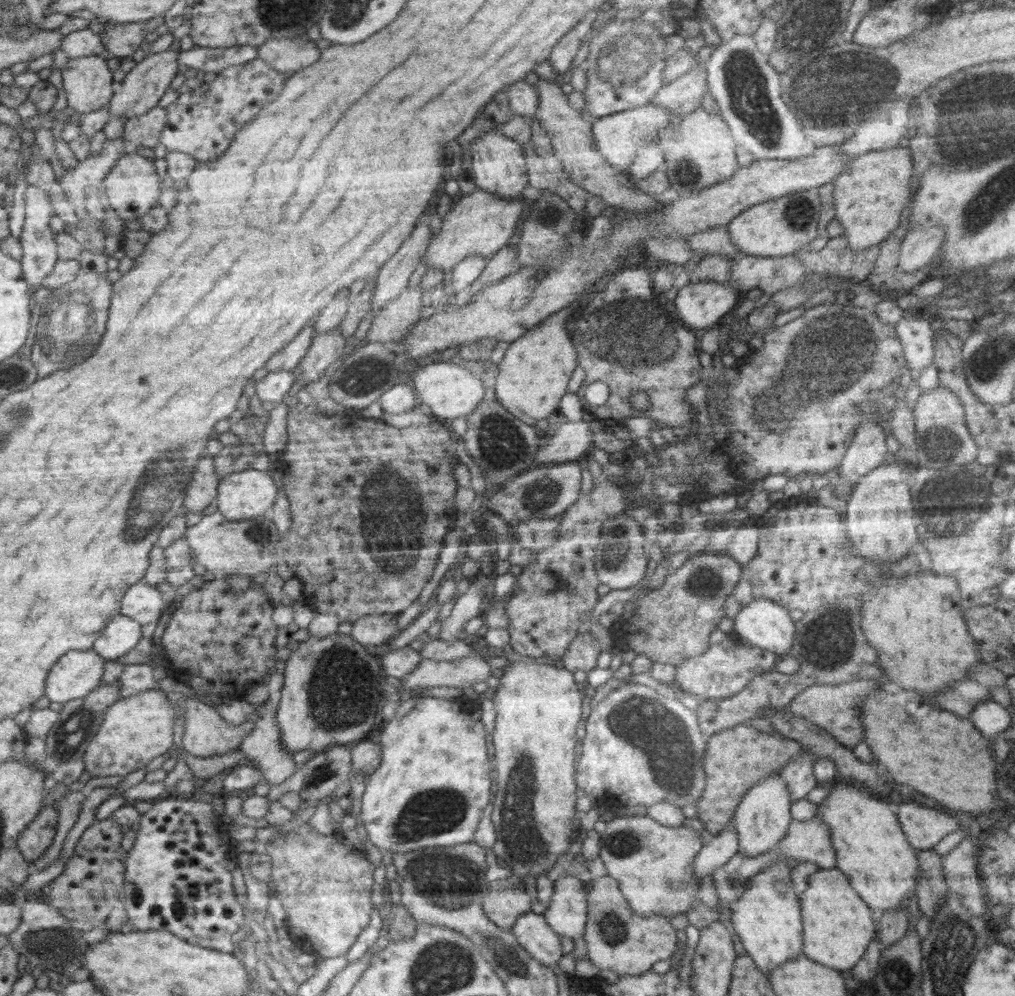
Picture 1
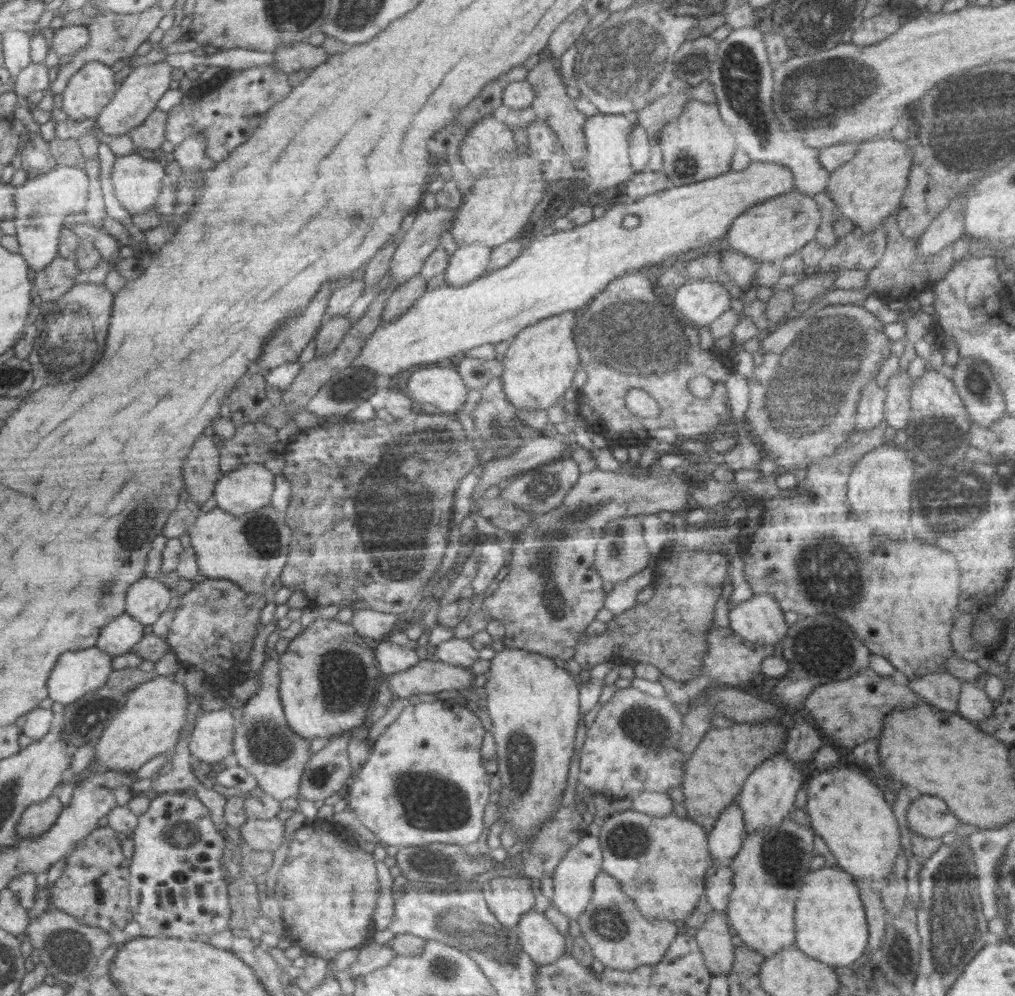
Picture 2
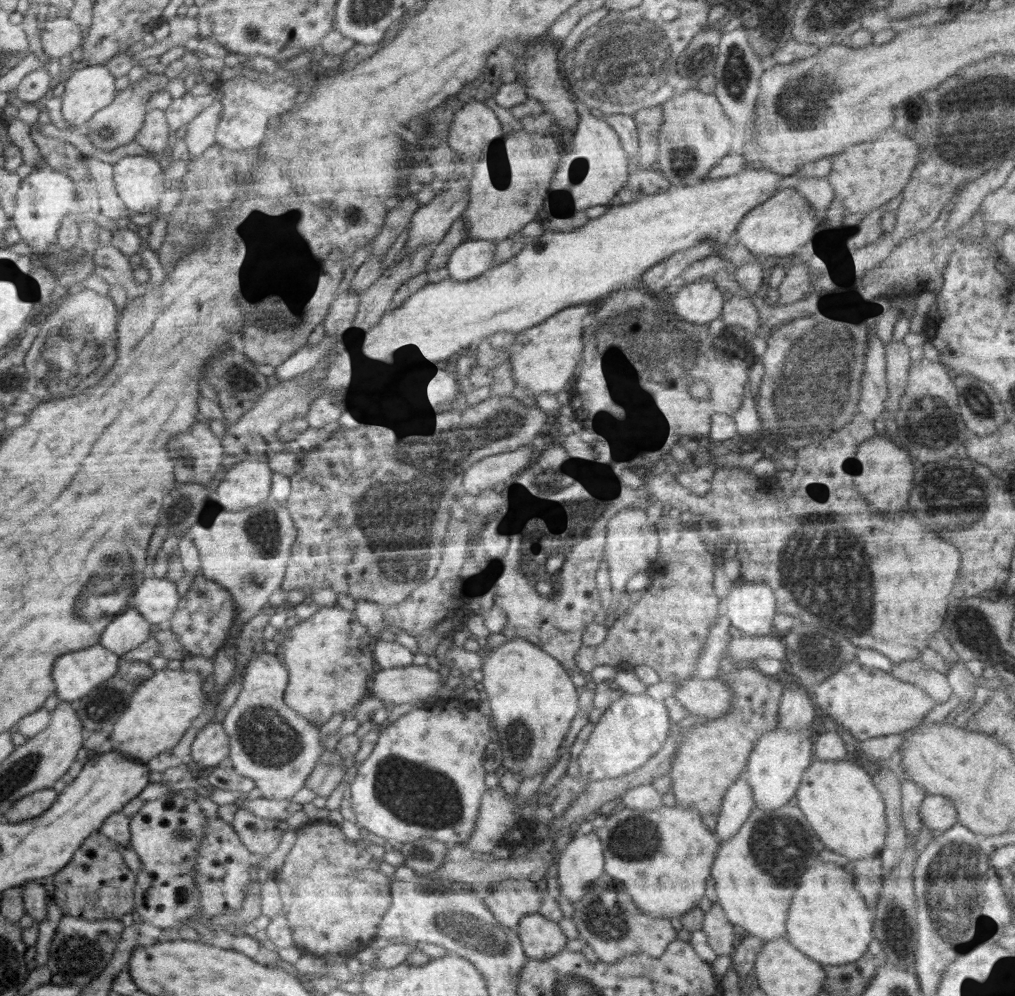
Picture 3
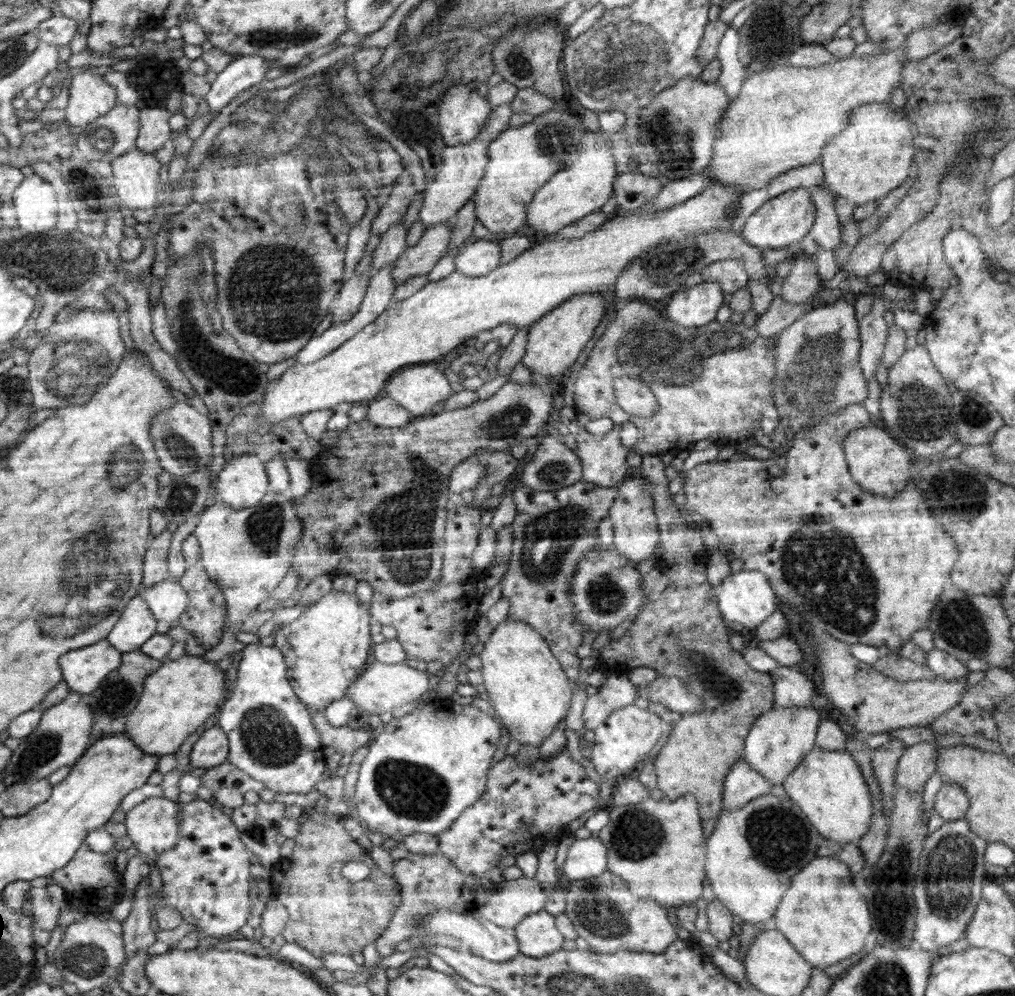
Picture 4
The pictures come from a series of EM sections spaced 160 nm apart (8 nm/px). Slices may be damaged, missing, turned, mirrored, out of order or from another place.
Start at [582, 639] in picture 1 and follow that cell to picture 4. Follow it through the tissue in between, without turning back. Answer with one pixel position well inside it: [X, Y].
[682, 635]

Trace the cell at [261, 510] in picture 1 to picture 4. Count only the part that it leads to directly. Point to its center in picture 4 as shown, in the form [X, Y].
[243, 482]

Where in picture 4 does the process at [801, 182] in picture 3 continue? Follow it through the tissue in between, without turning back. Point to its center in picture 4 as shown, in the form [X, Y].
[826, 230]

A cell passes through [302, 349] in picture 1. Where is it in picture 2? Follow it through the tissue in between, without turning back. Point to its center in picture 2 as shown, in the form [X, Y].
[286, 346]

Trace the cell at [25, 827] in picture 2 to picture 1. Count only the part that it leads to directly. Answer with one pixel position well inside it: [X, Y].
[40, 835]

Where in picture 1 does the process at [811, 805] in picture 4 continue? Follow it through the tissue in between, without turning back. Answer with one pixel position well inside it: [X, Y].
[871, 850]

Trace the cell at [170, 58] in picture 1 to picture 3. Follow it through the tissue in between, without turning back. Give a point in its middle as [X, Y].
[116, 126]

